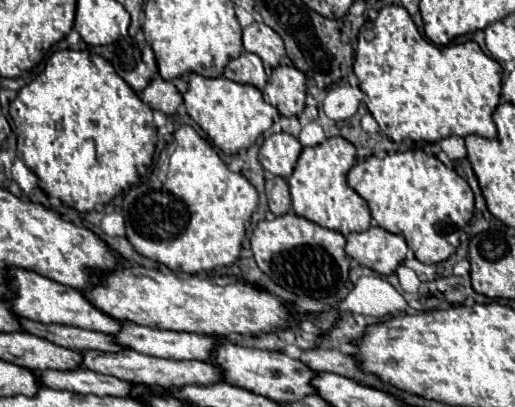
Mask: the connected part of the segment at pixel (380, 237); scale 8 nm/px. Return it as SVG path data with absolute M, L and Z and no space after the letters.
M372 226L366 232L350 234L346 254L358 264L378 272L394 274L408 254L406 240L400 234L392 234L380 226Z

